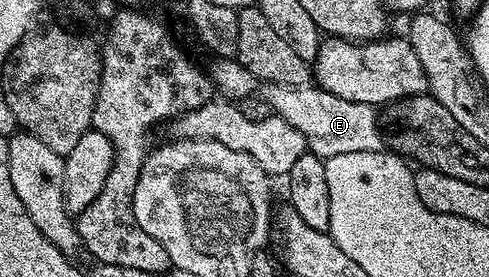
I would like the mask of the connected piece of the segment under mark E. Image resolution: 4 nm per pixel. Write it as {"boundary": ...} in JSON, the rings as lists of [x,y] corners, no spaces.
{"boundary":[[[267,83],[261,84],[258,89],[258,95],[269,104],[272,108],[273,114],[282,119],[286,119],[286,123],[290,123],[290,127],[294,127],[298,131],[302,131],[307,148],[315,153],[317,157],[330,159],[334,155],[350,155],[350,151],[381,151],[385,148],[386,137],[380,134],[380,121],[376,118],[377,110],[366,103],[350,103],[350,99],[338,99],[338,95],[330,95],[330,91],[321,89],[315,84],[309,83],[307,85],[269,85]]]}

